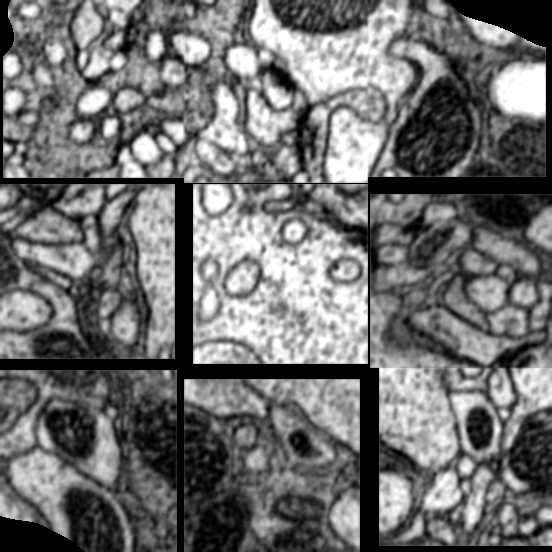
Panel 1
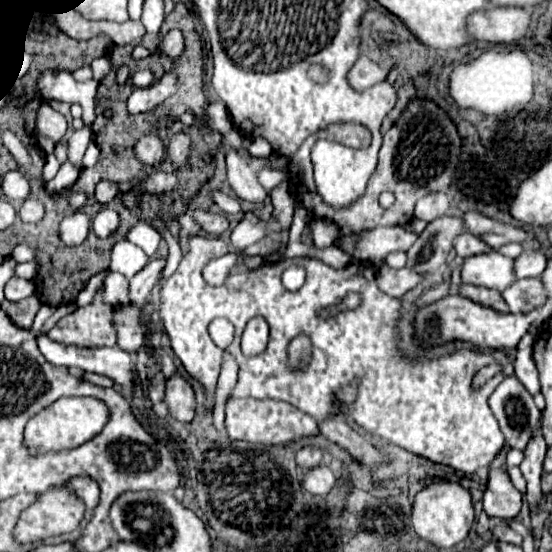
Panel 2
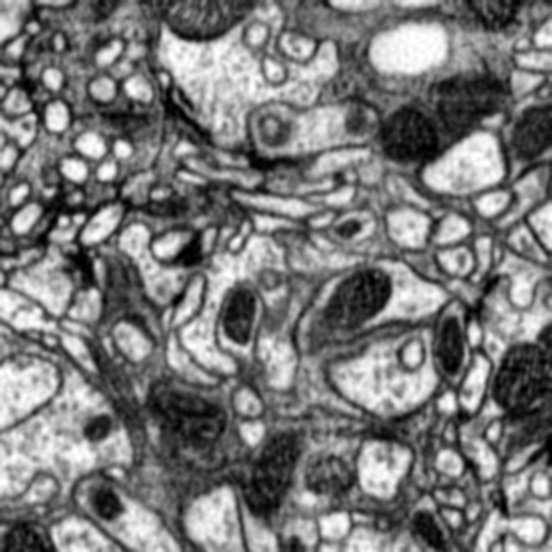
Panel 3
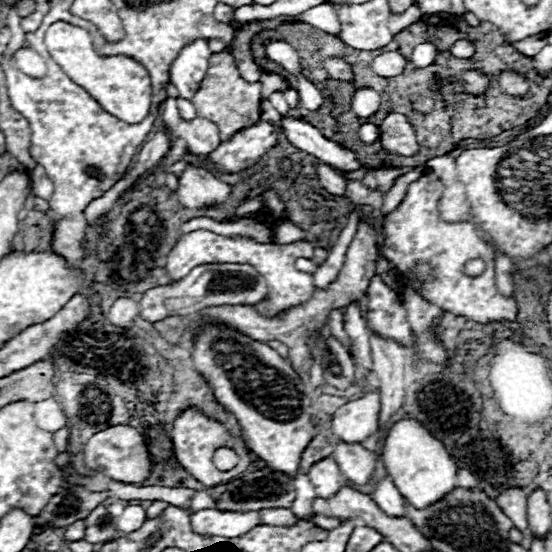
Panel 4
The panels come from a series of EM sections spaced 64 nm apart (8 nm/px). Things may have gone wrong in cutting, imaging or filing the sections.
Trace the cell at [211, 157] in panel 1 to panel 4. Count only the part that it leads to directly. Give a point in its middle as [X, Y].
[334, 184]

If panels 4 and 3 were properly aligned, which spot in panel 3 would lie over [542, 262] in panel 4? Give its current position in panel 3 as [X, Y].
[283, 5]

